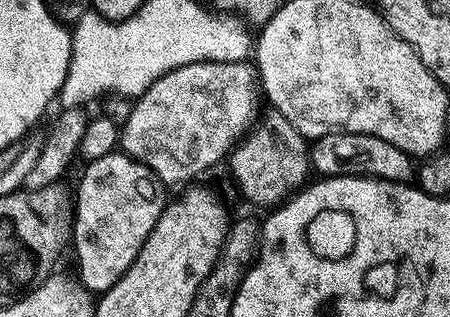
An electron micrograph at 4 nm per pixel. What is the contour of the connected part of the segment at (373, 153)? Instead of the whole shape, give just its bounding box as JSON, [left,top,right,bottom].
[309,131,413,183]

